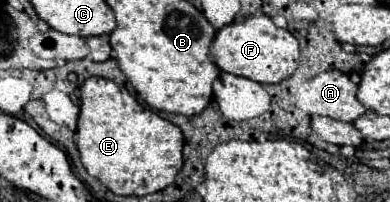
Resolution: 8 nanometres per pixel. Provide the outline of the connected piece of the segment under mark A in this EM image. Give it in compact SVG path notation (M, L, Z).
M325 71L303 83L295 93L297 107L307 115L325 115L353 123L367 109L357 101L357 85L343 71Z

